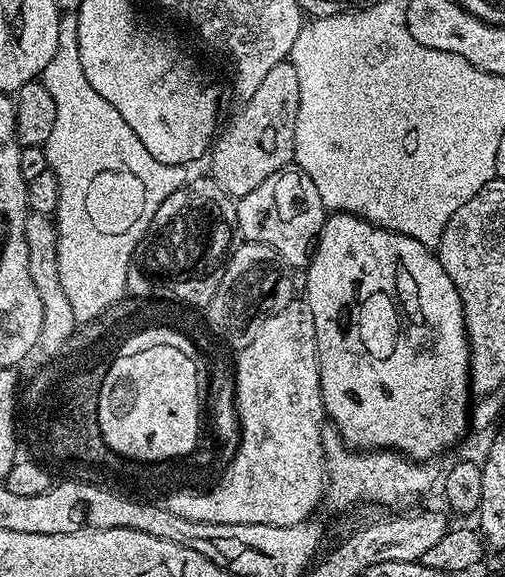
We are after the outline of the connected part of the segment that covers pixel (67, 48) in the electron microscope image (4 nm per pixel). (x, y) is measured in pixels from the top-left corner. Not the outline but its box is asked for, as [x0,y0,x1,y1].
[39,16,187,323]

